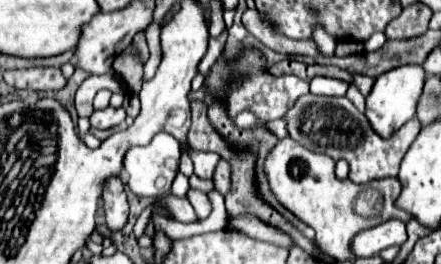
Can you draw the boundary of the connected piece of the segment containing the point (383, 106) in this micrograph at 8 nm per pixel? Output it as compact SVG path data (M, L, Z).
M403 65L403 67L391 69L375 79L375 85L365 99L365 103L367 103L365 117L369 119L373 131L379 137L387 139L401 125L405 125L409 119L413 119L415 105L417 105L417 99L421 95L421 89L423 89L423 81L425 81L425 71L419 65Z

